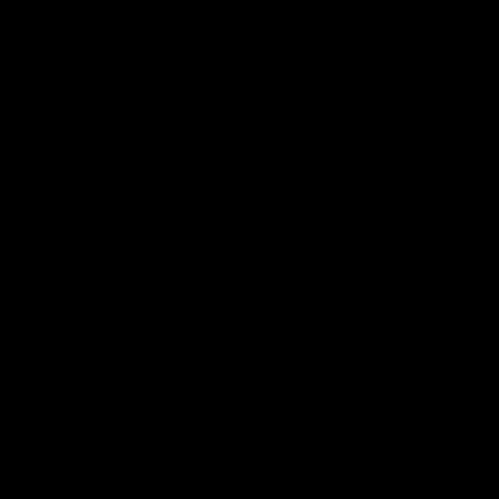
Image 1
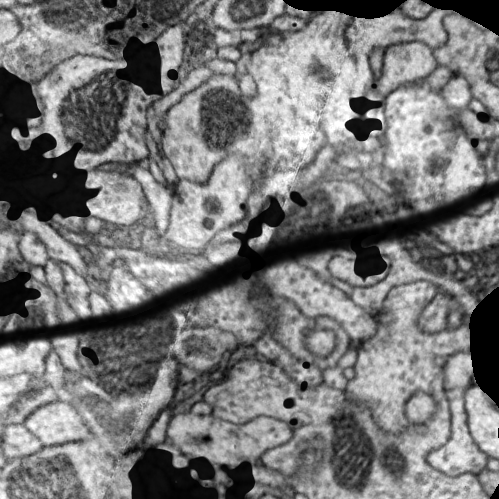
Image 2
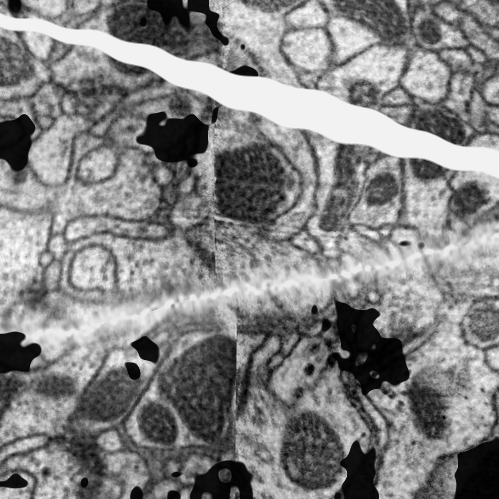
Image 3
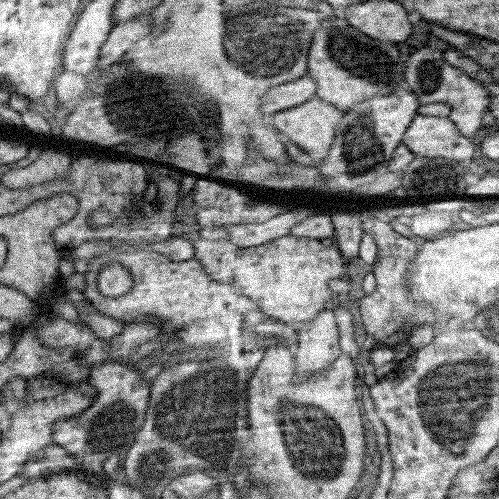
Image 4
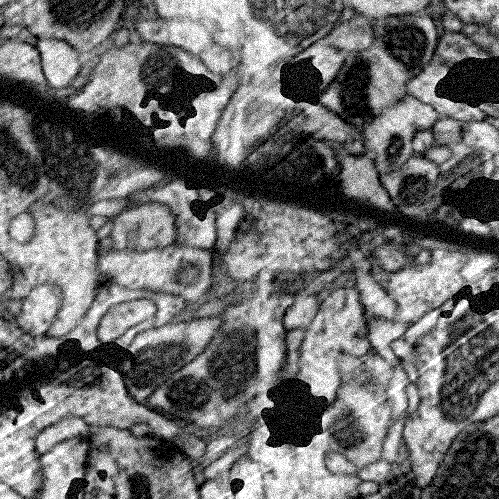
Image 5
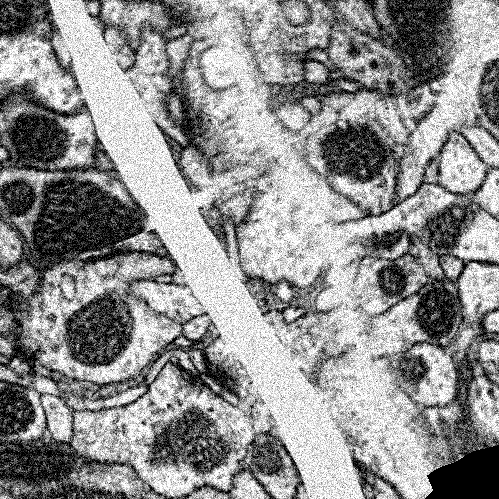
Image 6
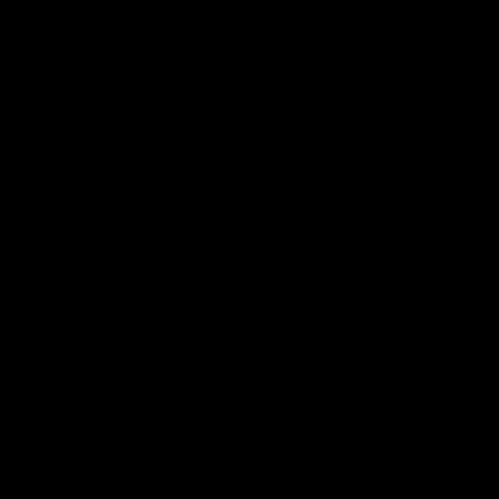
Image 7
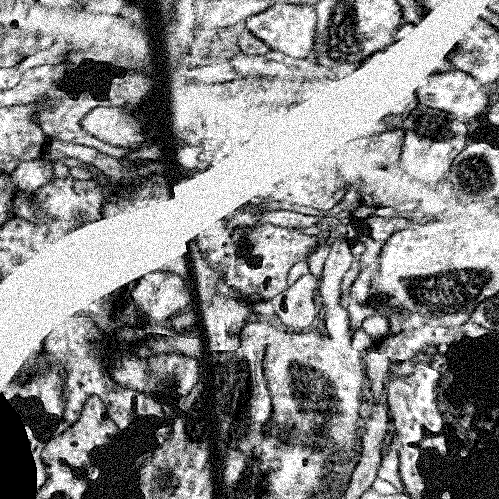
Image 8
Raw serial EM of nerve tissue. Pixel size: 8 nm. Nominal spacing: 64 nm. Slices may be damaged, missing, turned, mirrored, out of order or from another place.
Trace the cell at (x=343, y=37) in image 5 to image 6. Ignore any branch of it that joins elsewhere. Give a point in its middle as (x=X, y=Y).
(x=490, y=152)

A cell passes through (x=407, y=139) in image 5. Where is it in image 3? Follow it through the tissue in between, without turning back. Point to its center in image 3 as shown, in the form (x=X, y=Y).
(x=351, y=94)

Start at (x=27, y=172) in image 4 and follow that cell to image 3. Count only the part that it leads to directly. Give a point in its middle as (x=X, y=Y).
(x=51, y=159)

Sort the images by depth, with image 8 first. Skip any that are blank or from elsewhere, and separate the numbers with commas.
8, 4, 6, 3, 2, 5

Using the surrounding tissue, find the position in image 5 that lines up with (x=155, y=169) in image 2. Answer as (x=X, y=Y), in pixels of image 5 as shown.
(x=386, y=345)

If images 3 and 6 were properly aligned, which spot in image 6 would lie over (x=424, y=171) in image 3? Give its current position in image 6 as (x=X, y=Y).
(x=417, y=317)

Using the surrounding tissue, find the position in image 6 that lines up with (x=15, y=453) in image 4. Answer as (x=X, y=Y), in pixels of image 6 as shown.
(x=0, y=46)

